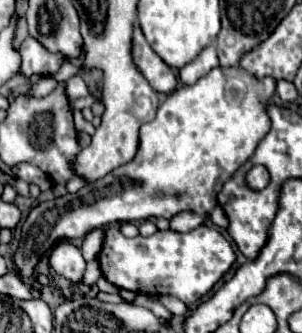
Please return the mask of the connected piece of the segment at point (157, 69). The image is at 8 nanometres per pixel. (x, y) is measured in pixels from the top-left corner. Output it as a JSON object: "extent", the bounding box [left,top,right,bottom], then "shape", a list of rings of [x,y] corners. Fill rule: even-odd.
{"extent":[132,25,178,95],"shape":[[[136,25],[136,29],[134,29],[134,47],[132,47],[132,53],[134,53],[134,63],[136,63],[138,69],[144,73],[144,77],[150,81],[150,85],[152,85],[154,91],[168,95],[168,93],[172,93],[172,91],[176,89],[178,79],[176,79],[174,71],[150,49],[150,45],[148,45],[148,41],[144,39],[144,35],[142,35],[142,31],[138,29],[138,25]]]}

